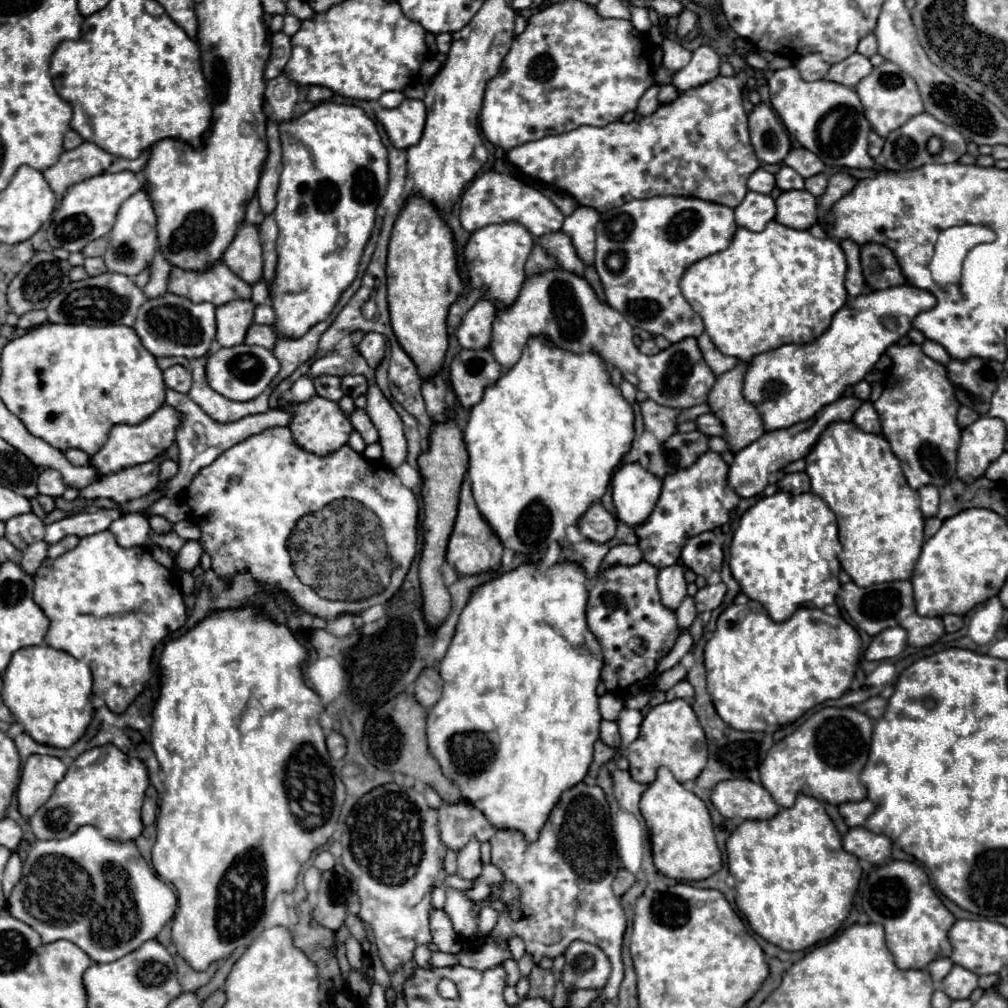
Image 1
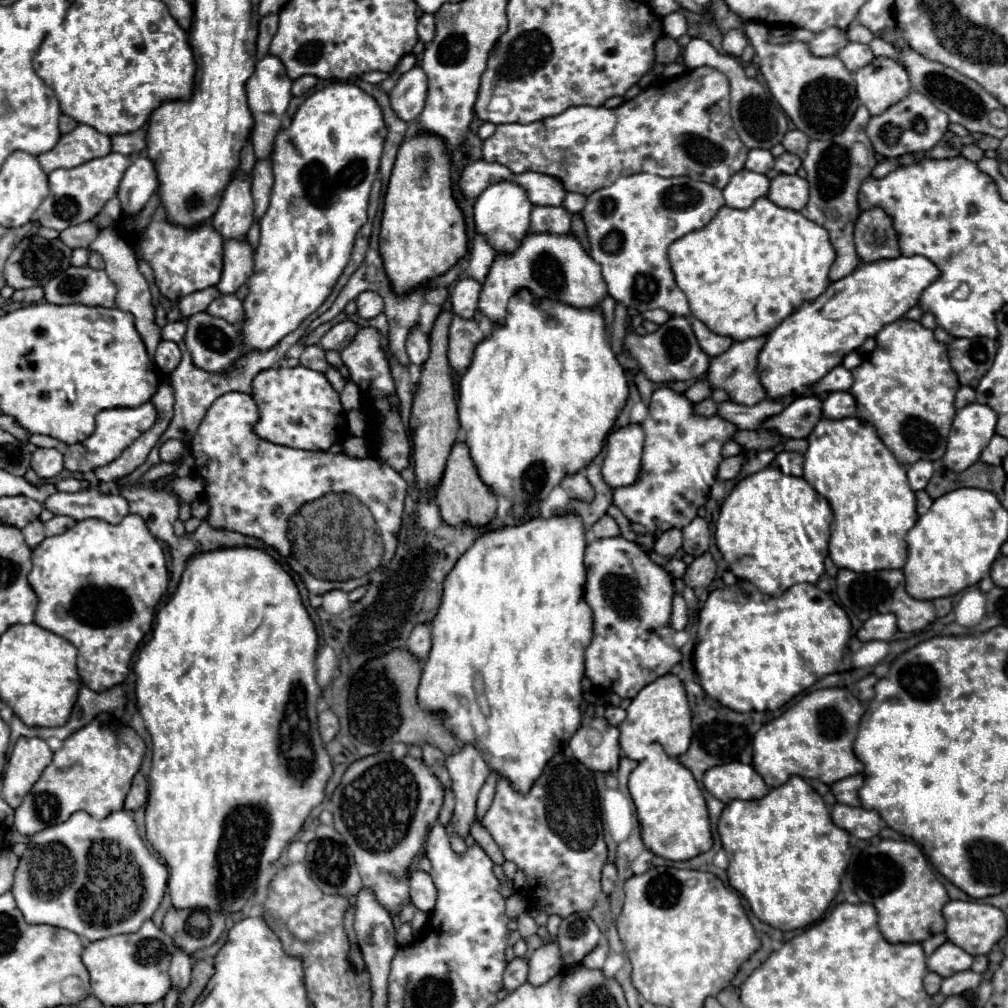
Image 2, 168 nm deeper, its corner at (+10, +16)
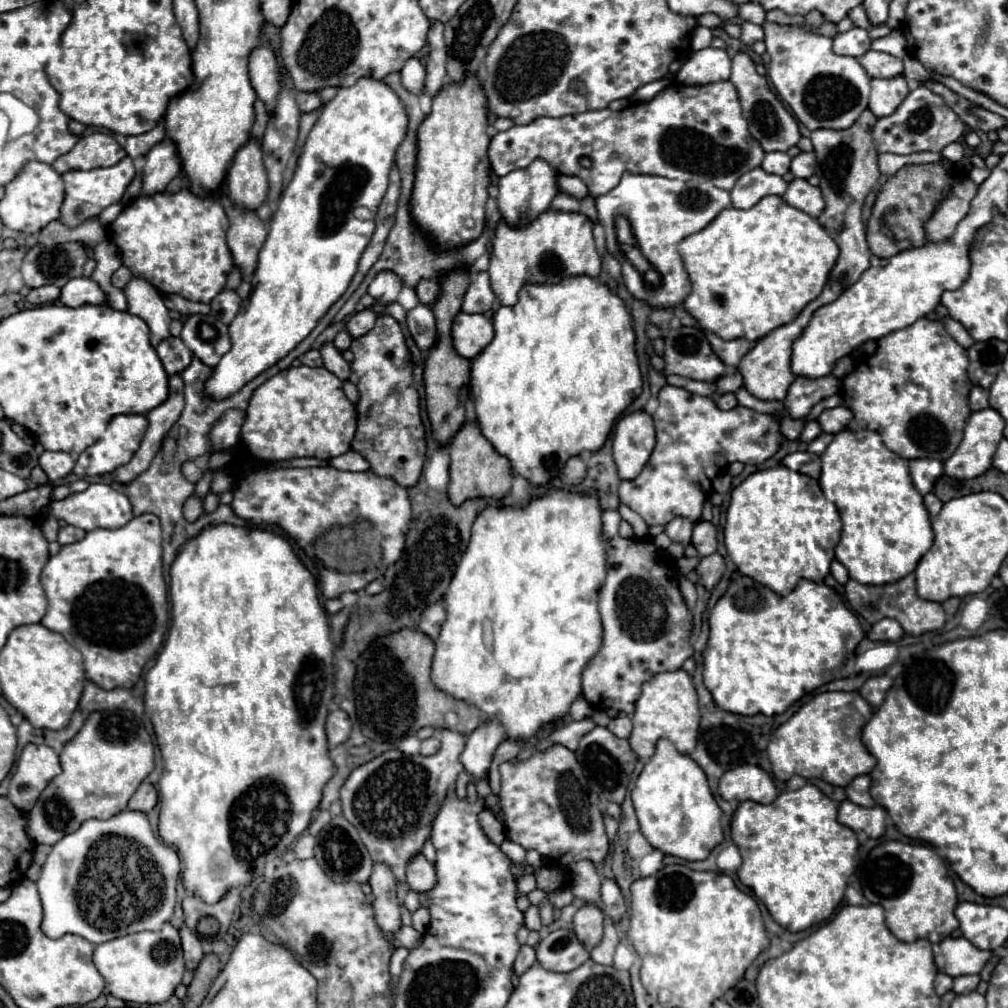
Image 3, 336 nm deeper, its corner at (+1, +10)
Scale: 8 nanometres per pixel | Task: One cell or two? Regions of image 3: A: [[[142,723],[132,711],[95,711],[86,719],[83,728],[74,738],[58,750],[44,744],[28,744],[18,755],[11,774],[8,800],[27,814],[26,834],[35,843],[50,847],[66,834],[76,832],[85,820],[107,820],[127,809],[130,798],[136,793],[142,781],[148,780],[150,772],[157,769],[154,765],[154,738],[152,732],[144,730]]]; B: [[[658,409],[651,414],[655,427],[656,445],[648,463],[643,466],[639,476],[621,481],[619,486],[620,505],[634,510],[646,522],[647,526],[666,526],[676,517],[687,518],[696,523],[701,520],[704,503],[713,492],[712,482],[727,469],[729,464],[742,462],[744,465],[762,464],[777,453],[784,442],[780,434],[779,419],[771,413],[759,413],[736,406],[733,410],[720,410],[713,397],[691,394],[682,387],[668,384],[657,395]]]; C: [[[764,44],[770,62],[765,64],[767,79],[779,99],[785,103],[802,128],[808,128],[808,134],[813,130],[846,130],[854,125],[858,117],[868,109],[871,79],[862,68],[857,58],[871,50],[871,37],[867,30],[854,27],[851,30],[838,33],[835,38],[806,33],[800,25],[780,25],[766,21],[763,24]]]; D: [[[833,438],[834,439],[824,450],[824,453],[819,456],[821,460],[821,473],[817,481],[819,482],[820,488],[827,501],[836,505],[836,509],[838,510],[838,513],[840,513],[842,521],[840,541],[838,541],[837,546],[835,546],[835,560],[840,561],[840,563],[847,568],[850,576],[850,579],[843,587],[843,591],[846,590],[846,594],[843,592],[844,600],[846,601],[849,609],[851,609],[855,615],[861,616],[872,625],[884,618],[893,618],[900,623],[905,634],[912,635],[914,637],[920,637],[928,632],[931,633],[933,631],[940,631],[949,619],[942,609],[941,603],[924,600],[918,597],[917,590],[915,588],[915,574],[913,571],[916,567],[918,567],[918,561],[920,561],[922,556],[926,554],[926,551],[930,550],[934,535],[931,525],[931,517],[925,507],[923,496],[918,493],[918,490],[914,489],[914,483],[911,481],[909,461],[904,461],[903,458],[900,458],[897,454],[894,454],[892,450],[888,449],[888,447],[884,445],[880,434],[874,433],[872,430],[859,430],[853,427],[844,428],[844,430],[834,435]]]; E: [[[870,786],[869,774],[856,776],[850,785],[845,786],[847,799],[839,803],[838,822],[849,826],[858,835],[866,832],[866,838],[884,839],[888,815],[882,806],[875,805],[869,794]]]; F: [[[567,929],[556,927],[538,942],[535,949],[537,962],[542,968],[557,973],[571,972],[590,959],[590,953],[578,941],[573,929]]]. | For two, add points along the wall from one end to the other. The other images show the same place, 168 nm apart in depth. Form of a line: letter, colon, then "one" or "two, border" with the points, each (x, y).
A: two, border (59, 752), (60, 772), (43, 788), (34, 805), (27, 813)
B: one
C: two, border (833, 38), (831, 49), (836, 54), (851, 55), (856, 58)
D: two, border (912, 573), (907, 573), (895, 581), (881, 584), (861, 583), (855, 579), (850, 579)
E: two, border (846, 799), (865, 807), (875, 805)
F: one

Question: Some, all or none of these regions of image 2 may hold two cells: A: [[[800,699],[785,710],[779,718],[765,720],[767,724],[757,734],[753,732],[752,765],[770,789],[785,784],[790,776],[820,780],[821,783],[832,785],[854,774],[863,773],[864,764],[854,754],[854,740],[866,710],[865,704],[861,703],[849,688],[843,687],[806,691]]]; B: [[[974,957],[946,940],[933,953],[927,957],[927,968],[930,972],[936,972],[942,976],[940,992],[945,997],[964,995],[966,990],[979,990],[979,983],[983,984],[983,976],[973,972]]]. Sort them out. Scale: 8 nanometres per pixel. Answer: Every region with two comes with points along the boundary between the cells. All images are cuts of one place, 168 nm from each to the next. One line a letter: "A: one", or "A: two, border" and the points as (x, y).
A: one
B: two, border (970, 969), (957, 971), (943, 979)

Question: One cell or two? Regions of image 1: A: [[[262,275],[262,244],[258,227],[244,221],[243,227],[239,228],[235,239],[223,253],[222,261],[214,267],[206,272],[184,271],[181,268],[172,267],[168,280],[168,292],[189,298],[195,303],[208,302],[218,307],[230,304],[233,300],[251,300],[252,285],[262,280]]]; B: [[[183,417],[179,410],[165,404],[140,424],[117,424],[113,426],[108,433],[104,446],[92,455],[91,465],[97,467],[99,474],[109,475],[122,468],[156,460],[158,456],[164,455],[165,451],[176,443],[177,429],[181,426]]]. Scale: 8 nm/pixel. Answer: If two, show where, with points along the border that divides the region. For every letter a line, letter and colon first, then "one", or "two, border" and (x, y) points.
A: two, border (221, 262), (238, 277), (251, 285)
B: one

